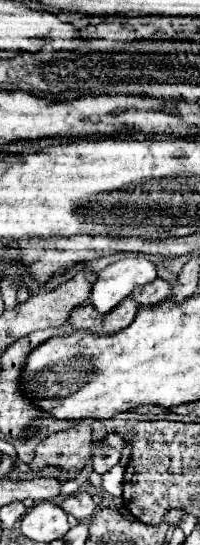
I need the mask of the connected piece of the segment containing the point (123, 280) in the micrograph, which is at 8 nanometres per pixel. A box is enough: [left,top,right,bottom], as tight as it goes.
[89,256,155,314]

